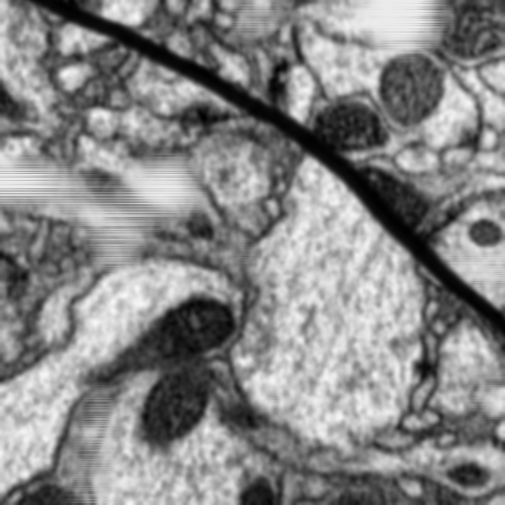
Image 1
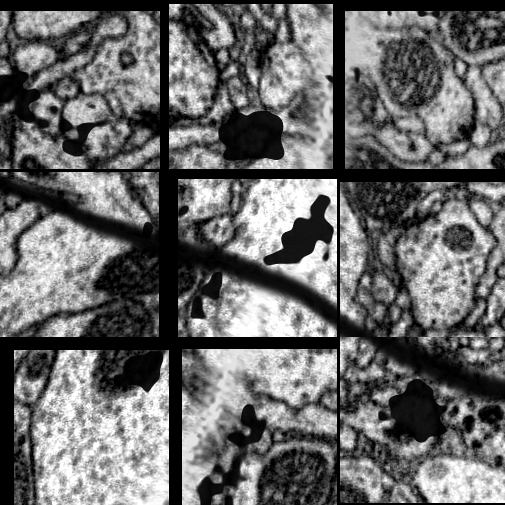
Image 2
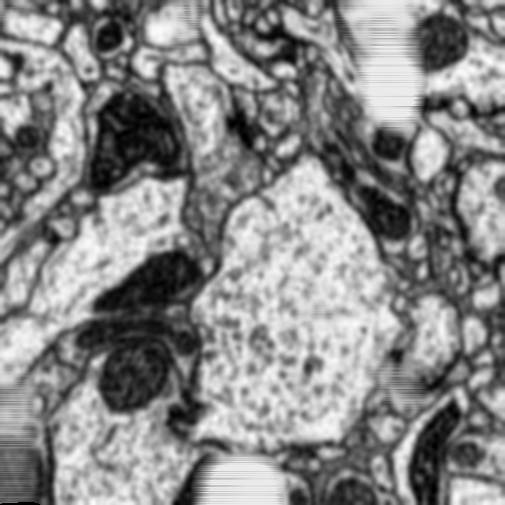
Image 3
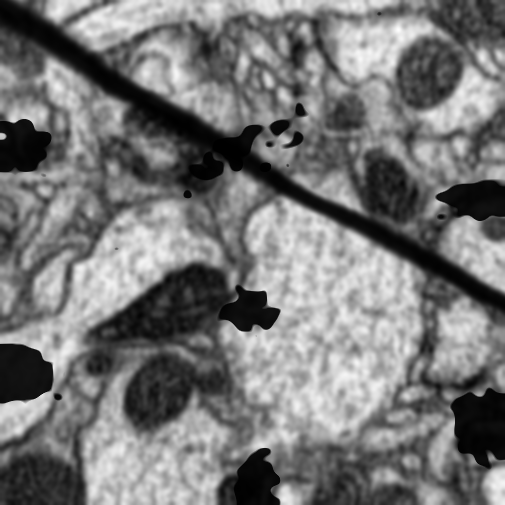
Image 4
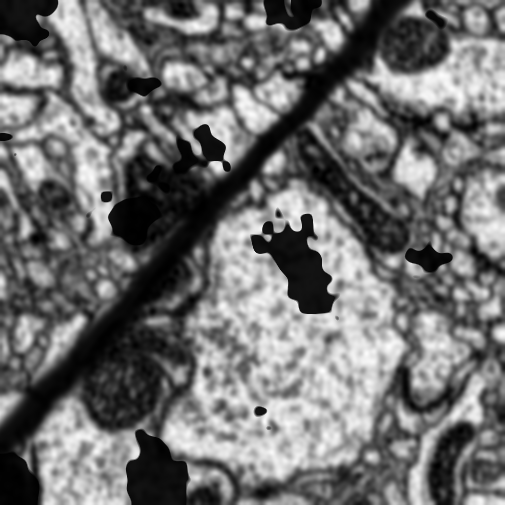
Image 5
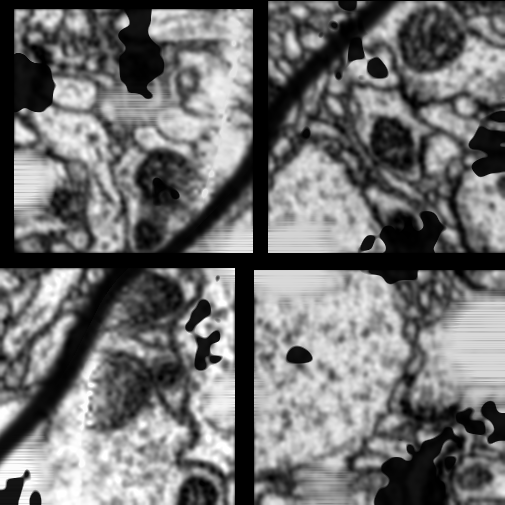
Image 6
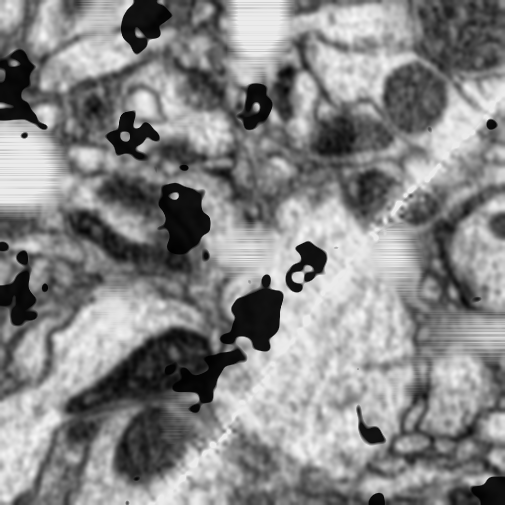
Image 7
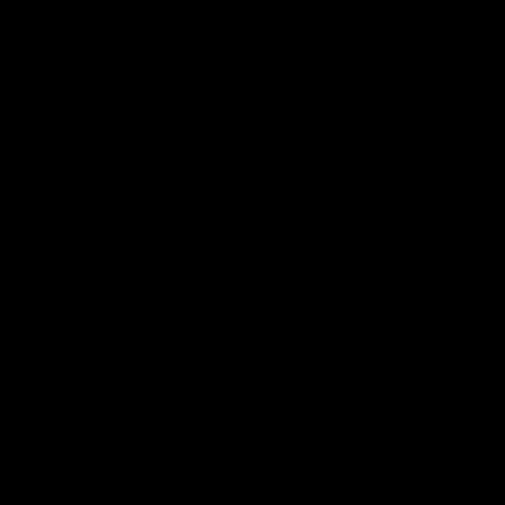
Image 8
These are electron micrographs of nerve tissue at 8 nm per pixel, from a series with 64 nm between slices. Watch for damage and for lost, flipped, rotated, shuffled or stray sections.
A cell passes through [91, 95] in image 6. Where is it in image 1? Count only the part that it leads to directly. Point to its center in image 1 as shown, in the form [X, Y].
[72, 76]

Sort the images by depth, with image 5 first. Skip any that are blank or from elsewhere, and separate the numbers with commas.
5, 3, 6, 4, 7, 1, 2

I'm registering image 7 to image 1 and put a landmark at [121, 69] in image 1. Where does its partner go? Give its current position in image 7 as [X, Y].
[100, 107]

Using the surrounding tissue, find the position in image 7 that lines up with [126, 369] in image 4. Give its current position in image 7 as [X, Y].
[112, 431]

